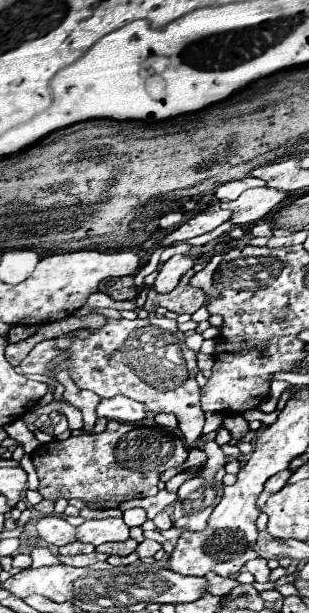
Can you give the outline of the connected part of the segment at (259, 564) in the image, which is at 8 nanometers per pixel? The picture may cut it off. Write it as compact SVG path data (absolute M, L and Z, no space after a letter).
M254 558L254 560L246 562L246 570L254 574L256 582L268 582L270 580L270 568L268 568L264 558Z

